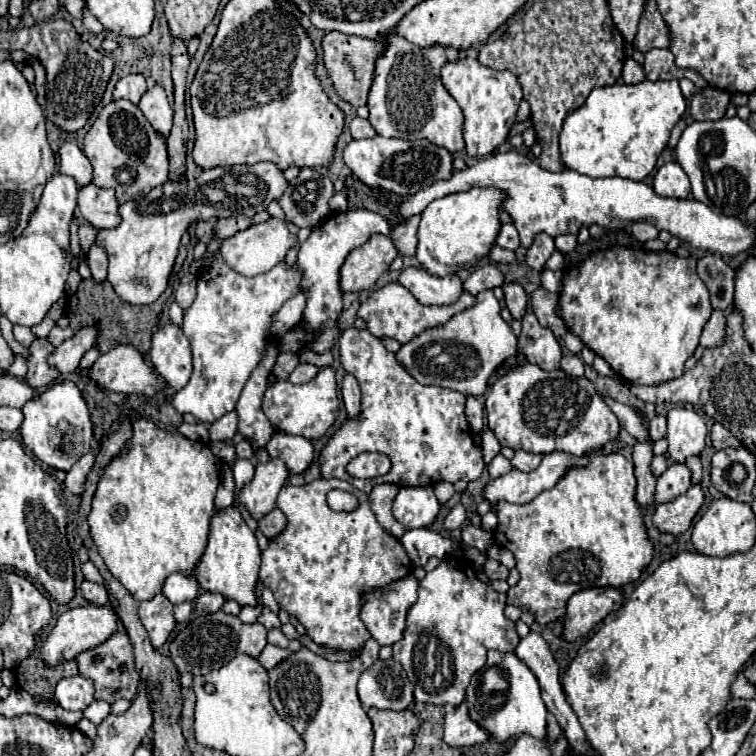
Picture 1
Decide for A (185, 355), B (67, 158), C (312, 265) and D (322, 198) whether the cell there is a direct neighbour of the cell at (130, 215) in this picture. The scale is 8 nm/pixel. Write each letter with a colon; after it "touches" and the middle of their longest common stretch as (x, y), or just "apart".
A: apart
B: apart
C: apart
D: touches (283, 192)

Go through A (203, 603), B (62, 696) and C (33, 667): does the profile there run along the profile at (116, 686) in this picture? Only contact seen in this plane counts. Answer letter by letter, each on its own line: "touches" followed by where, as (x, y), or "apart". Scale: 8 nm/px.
A: apart
B: touches (91, 681)
C: touches (77, 665)

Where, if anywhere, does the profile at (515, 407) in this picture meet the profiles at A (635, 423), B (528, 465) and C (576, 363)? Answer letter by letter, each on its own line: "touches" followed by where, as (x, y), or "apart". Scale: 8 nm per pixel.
A: touches (612, 411)
B: touches (529, 451)
C: touches (569, 374)

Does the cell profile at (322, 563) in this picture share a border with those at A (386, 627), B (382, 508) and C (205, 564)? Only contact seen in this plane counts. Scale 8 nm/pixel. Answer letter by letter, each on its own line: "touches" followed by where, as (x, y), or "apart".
A: touches (365, 602)
B: touches (378, 521)
C: touches (260, 563)

